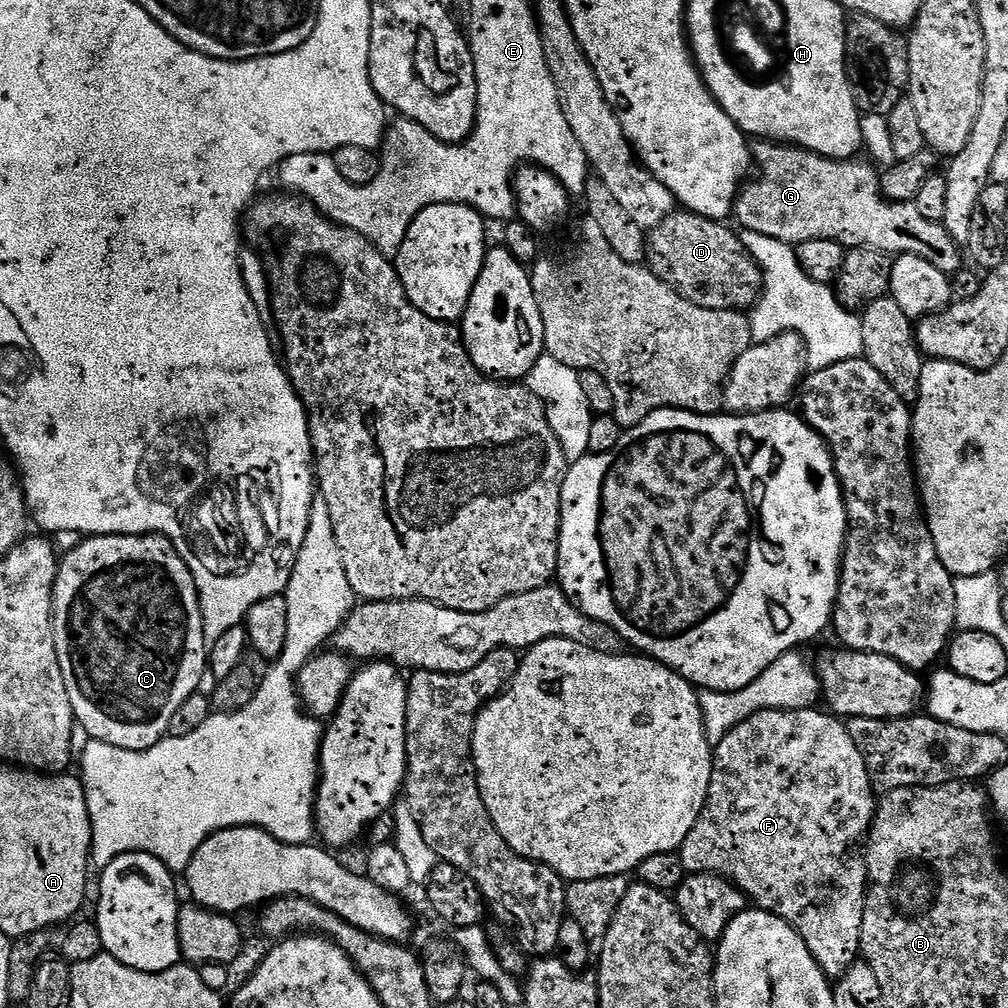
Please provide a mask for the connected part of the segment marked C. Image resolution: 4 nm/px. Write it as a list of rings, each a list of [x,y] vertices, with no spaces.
[[[89,536],[79,541],[77,548],[63,553],[56,569],[56,585],[52,591],[52,629],[54,630],[54,646],[58,654],[58,666],[62,670],[62,678],[66,682],[66,694],[70,694],[72,714],[77,725],[85,728],[91,739],[101,740],[110,746],[125,748],[131,752],[145,752],[158,741],[168,736],[170,718],[174,718],[174,710],[186,702],[201,687],[200,679],[206,676],[210,641],[204,637],[201,593],[196,593],[196,580],[193,569],[174,550],[172,540],[162,536]]]

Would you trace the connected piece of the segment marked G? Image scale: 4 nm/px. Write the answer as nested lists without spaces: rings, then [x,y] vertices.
[[[760,142],[757,145],[754,148],[754,160],[758,168],[760,164],[760,177],[753,184],[748,182],[741,187],[734,209],[734,220],[741,224],[739,227],[743,231],[766,234],[766,238],[778,238],[793,246],[810,242],[810,238],[830,238],[844,245],[845,249],[873,248],[893,257],[908,253],[924,258],[947,274],[965,267],[961,245],[945,230],[943,223],[922,218],[915,203],[899,204],[885,200],[880,189],[880,172],[867,159],[831,160],[829,156],[819,156],[807,148],[779,142]]]

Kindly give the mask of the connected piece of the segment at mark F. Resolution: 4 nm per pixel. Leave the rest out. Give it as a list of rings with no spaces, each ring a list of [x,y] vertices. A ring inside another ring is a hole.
[[[810,707],[799,708],[793,712],[778,710],[759,712],[734,726],[734,730],[730,730],[730,734],[726,734],[726,738],[722,738],[722,742],[715,745],[712,754],[710,790],[706,794],[702,814],[698,814],[694,830],[686,834],[678,855],[685,873],[712,872],[716,876],[725,876],[744,891],[744,895],[757,909],[772,912],[786,921],[806,942],[806,950],[810,950],[814,962],[818,962],[825,976],[839,978],[842,974],[846,974],[846,970],[850,970],[852,964],[861,959],[862,914],[864,898],[868,894],[868,861],[864,847],[872,830],[872,817],[876,815],[878,800],[872,790],[866,762],[862,762],[862,754],[858,754],[858,746],[854,746],[854,738],[850,738],[847,723],[827,711],[816,711],[815,707]]]

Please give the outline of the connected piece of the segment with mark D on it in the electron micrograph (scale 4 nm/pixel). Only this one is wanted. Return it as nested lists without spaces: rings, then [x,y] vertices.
[[[687,210],[670,213],[647,233],[647,267],[696,306],[731,312],[755,308],[764,290],[764,275],[728,226]]]

